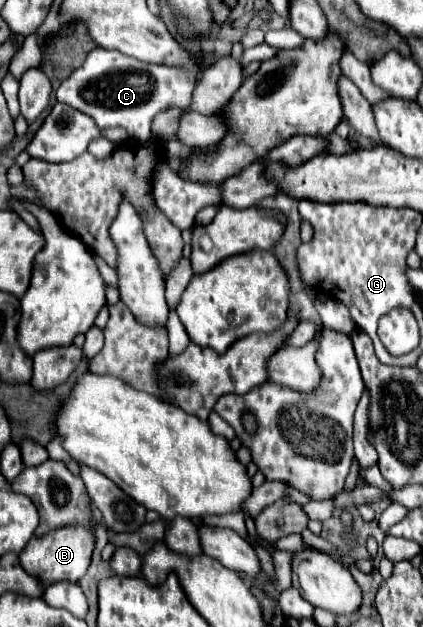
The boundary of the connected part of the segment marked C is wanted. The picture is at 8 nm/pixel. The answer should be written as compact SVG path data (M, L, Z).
M93 48L79 70L57 88L57 100L89 114L99 128L125 128L131 140L147 140L151 120L169 108L189 108L197 78L179 68L147 64L117 50Z

